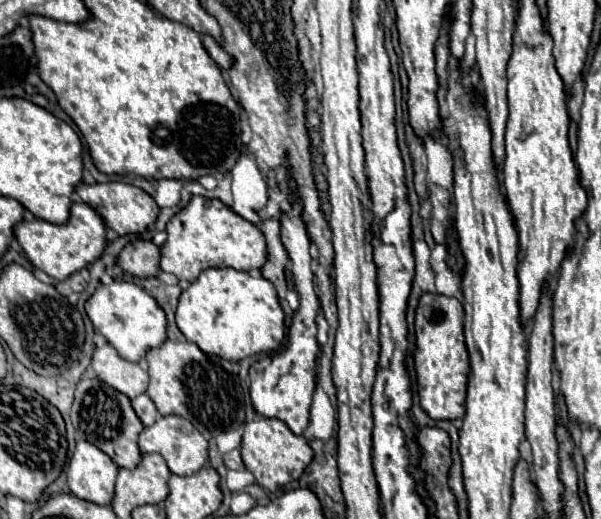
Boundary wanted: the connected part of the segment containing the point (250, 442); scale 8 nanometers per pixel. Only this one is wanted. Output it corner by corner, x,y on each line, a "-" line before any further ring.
263,417
261,421
251,421
245,425
241,455
247,471
255,475
257,483
267,491
277,491
303,475
305,467
313,459
313,449
303,435
295,435
281,419

